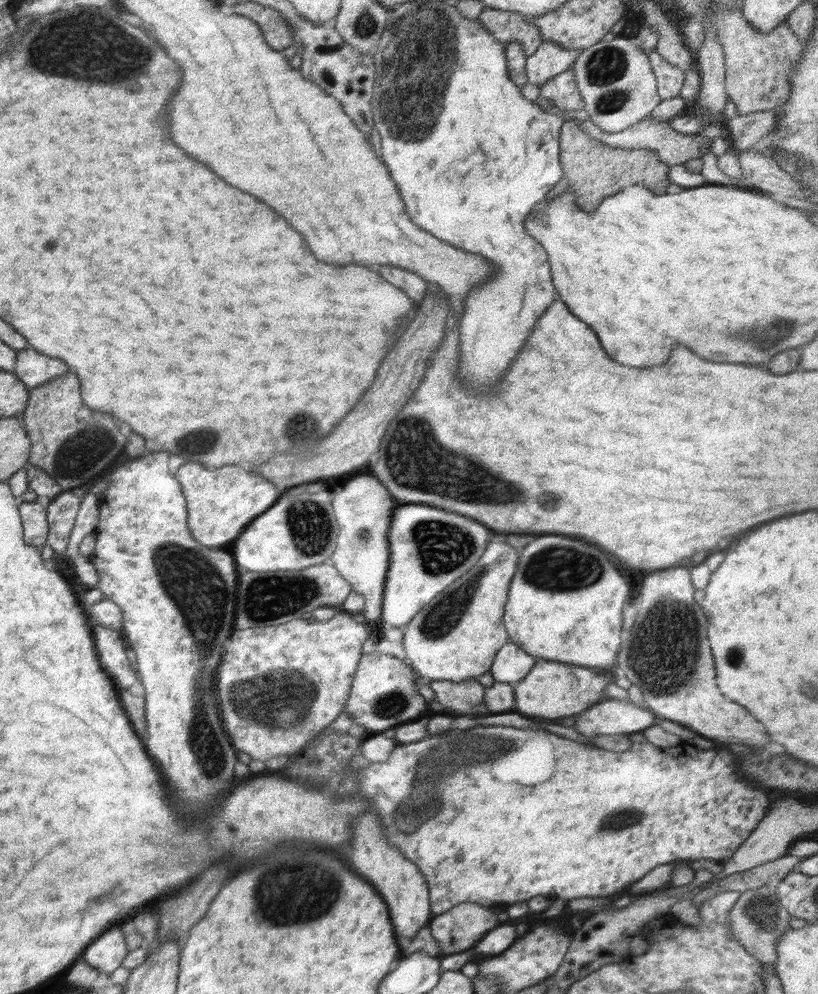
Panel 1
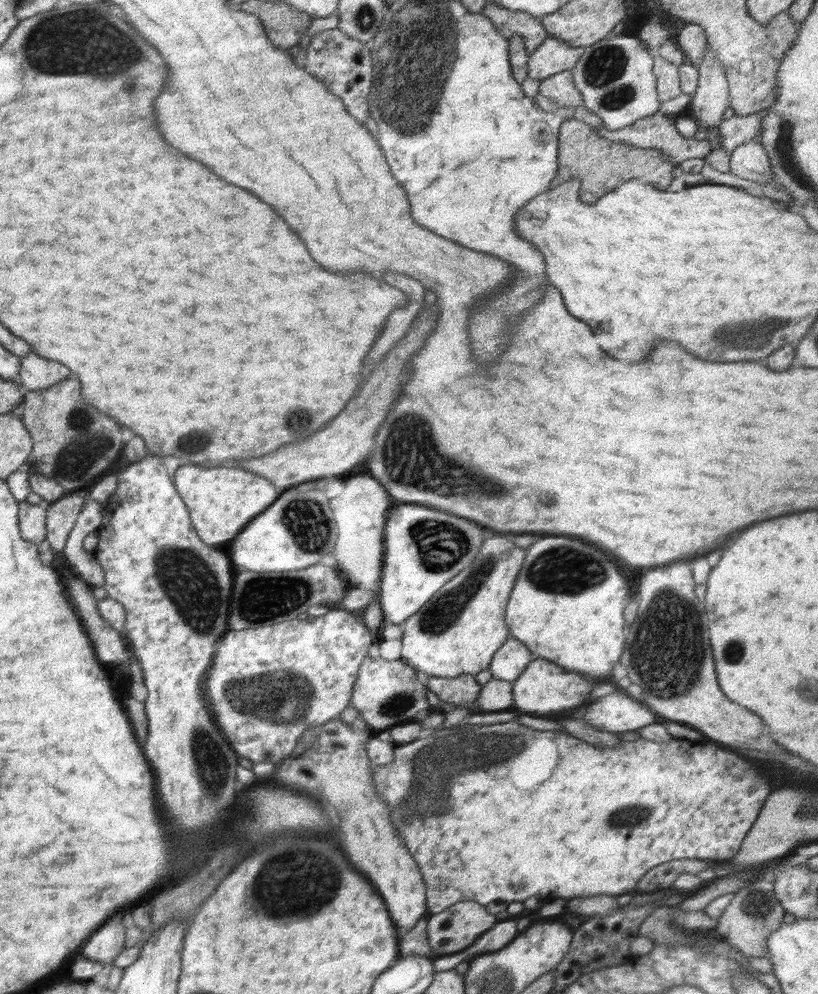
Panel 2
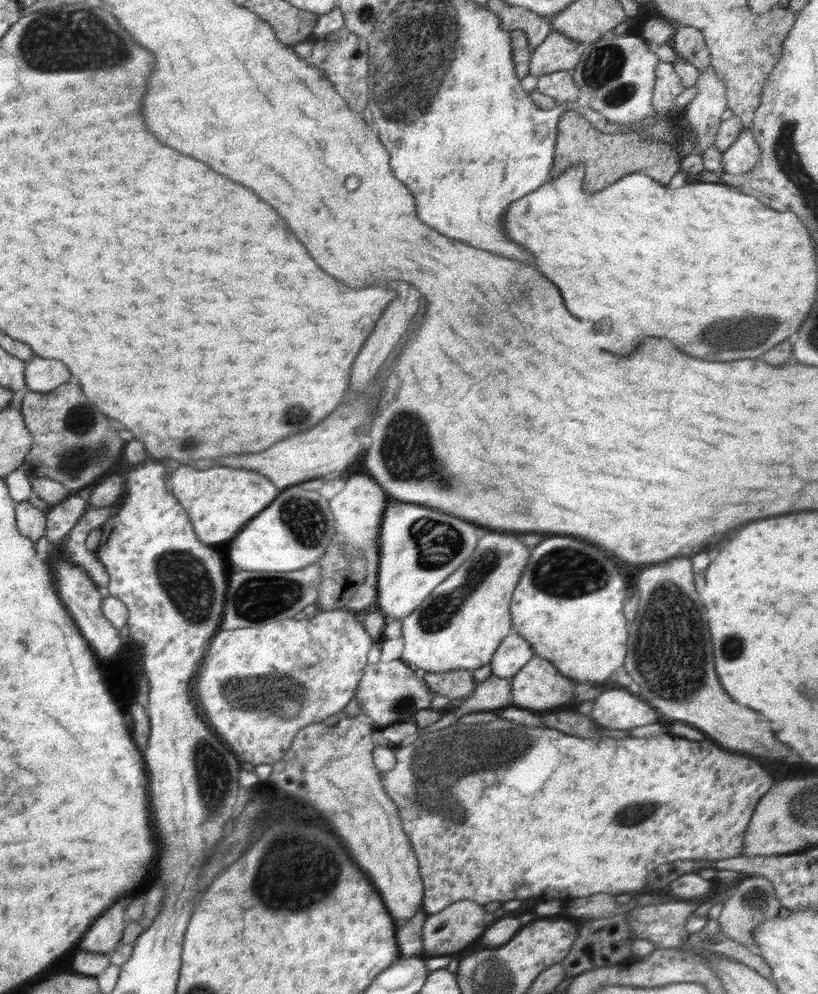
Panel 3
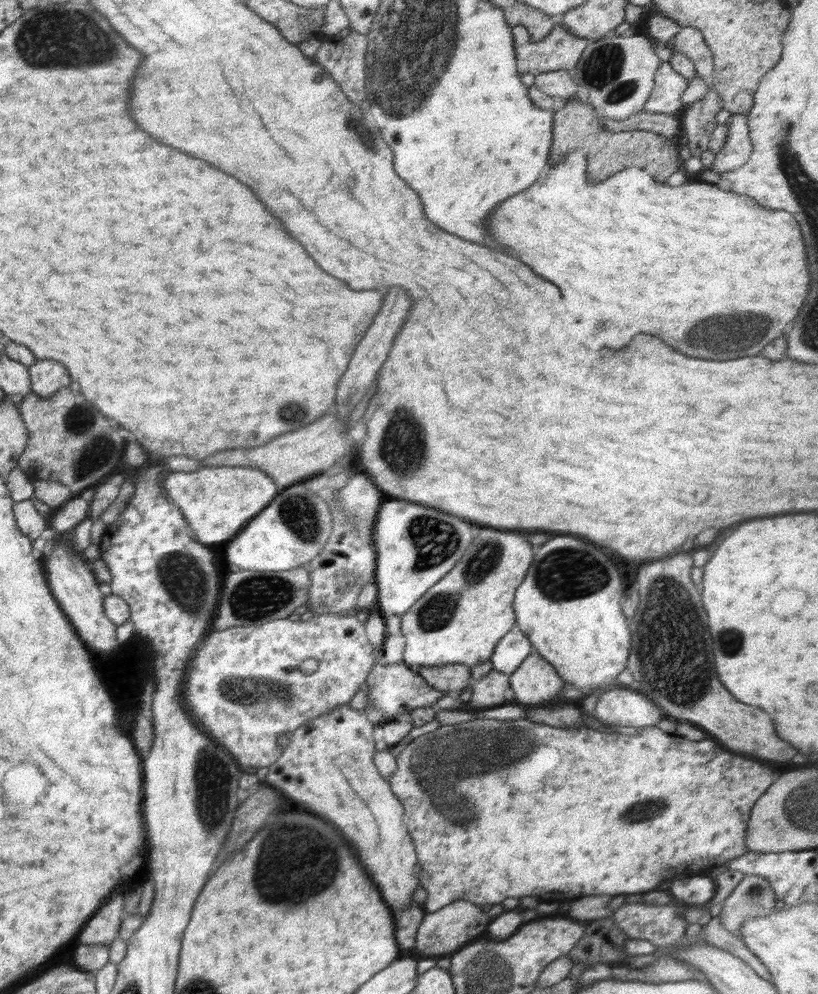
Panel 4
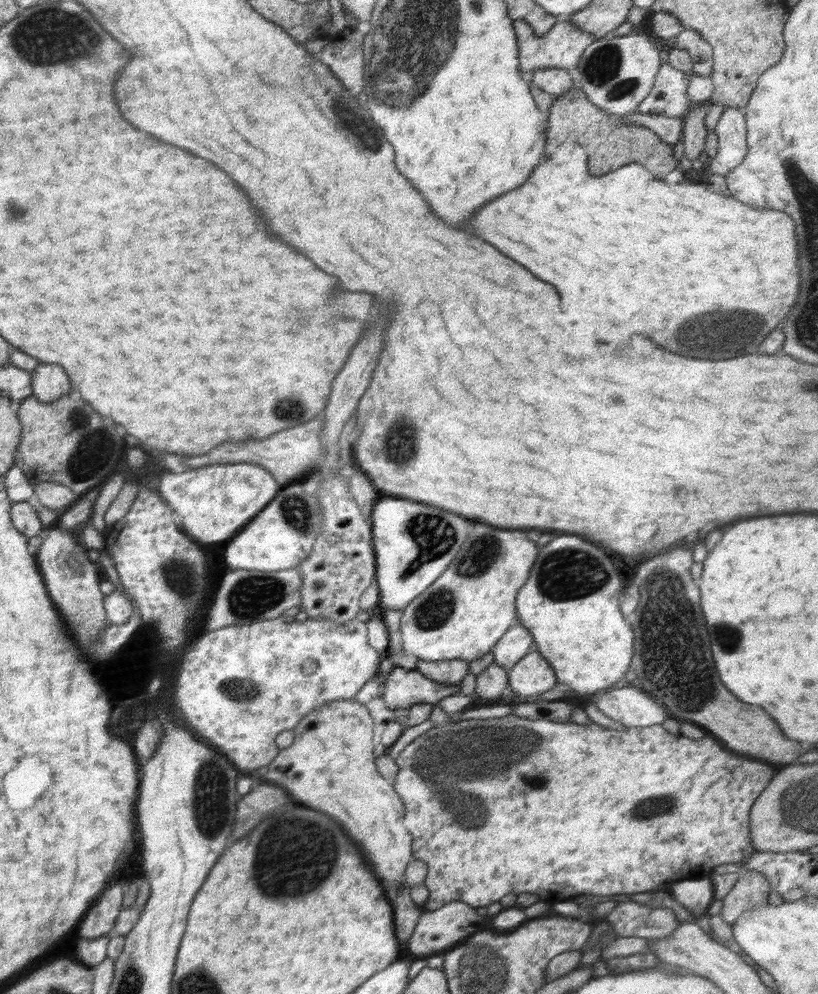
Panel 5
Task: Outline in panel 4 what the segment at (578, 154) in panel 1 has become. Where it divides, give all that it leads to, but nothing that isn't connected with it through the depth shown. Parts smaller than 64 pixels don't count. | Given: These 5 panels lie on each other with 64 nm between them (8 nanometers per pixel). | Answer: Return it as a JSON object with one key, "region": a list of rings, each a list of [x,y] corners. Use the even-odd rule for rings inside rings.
{"region":[[[579,94],[566,100],[565,106],[554,112],[554,124],[552,124],[552,147],[550,148],[550,160],[552,166],[558,164],[568,154],[580,152],[587,160],[588,184],[600,184],[600,180],[608,180],[616,172],[638,166],[646,170],[658,182],[665,182],[674,172],[682,169],[682,160],[679,156],[678,146],[672,140],[666,139],[654,131],[626,130],[622,132],[610,132],[604,130],[599,122],[598,113],[588,102],[580,102]],[[574,138],[584,138],[584,144],[580,144]]]}

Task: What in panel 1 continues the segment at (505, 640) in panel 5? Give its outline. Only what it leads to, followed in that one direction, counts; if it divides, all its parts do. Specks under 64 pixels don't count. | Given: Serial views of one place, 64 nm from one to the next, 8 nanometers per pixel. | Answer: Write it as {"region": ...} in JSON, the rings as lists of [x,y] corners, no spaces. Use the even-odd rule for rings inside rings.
{"region":[[[509,641],[496,652],[490,671],[495,682],[514,686],[532,670],[537,660],[537,657],[524,652],[518,644]]]}

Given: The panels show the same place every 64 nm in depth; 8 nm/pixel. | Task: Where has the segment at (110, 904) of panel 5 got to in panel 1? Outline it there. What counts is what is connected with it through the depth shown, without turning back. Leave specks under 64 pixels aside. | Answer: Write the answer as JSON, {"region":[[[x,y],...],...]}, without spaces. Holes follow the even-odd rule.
{"region":[[[125,926],[108,930],[84,950],[82,958],[90,964],[91,968],[109,978],[110,974],[123,967],[124,958],[128,955],[125,934]]]}

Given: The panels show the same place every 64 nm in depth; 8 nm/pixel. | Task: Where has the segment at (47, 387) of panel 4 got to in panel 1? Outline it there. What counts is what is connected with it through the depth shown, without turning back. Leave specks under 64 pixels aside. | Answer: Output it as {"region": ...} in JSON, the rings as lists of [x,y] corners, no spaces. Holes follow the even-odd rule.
{"region":[[[28,346],[18,352],[14,371],[27,385],[28,390],[32,390],[66,374],[68,367],[64,359],[44,355]]]}

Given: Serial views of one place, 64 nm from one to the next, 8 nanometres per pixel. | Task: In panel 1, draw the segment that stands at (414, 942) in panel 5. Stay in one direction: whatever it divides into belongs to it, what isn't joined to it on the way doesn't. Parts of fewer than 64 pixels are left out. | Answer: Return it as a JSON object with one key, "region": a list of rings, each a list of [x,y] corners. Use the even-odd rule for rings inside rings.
{"region":[[[472,902],[456,904],[444,914],[434,915],[428,924],[440,949],[438,958],[476,946],[487,932],[499,925],[496,914],[490,908]]]}

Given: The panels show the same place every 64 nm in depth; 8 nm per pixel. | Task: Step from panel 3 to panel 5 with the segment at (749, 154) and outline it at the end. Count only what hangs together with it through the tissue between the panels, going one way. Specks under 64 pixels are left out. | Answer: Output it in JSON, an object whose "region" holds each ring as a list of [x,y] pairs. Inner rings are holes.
{"region":[[[723,106],[723,112],[715,127],[718,135],[718,152],[705,169],[710,174],[728,174],[748,154],[746,119],[744,108]]]}

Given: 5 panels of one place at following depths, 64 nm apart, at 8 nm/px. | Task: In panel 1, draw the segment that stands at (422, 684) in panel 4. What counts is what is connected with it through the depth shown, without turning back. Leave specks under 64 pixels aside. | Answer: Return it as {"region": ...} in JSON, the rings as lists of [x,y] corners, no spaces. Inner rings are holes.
{"region":[[[363,653],[354,671],[354,678],[351,684],[350,694],[346,701],[346,714],[352,716],[352,720],[360,726],[364,726],[367,730],[367,735],[385,732],[390,728],[396,728],[398,725],[403,725],[409,721],[416,720],[423,710],[427,709],[428,703],[420,695],[419,689],[416,686],[412,670],[398,658],[388,654]]]}

